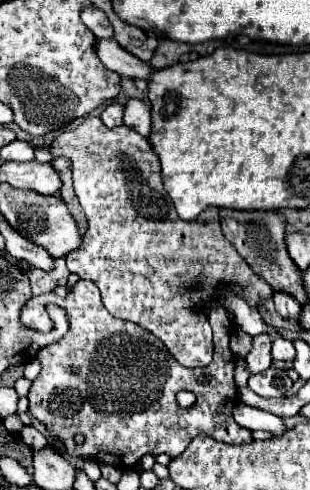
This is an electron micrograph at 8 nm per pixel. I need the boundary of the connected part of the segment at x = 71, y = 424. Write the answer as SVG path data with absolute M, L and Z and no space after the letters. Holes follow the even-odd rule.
M79 280L75 286L69 288L65 298L59 298L55 294L47 294L41 298L31 298L33 302L55 302L61 308L67 310L71 328L67 336L63 336L59 342L49 344L47 348L39 350L37 360L41 362L43 370L41 376L33 382L29 390L29 412L47 426L47 430L59 438L65 444L67 454L79 456L79 458L93 458L97 462L105 462L117 468L135 466L141 456L145 454L169 454L171 458L179 456L187 444L197 434L207 434L219 442L227 444L247 444L251 442L251 432L235 424L233 420L233 408L239 400L237 386L235 386L235 356L231 356L231 350L227 348L227 340L231 336L231 322L227 320L227 310L215 300L207 308L207 320L217 332L215 336L215 352L219 354L219 390L213 390L199 382L199 378L207 372L205 368L185 368L181 366L171 354L167 352L165 344L151 336L145 328L119 320L107 312L107 308L101 302L99 288L91 280ZM179 390L189 390L197 396L195 406L181 408L175 400L175 394ZM75 434L85 436L83 446L75 446L73 438Z

